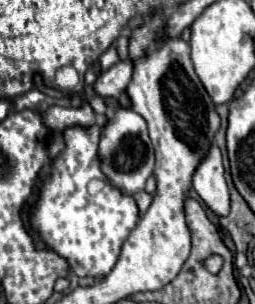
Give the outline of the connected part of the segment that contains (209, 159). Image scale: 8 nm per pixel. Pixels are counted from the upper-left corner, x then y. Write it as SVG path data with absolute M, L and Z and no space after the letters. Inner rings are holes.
M213 144L207 152L207 156L201 160L193 174L195 182L193 188L197 190L199 198L217 214L227 216L229 214L229 188L225 184L223 176L223 162L221 152L217 144Z

